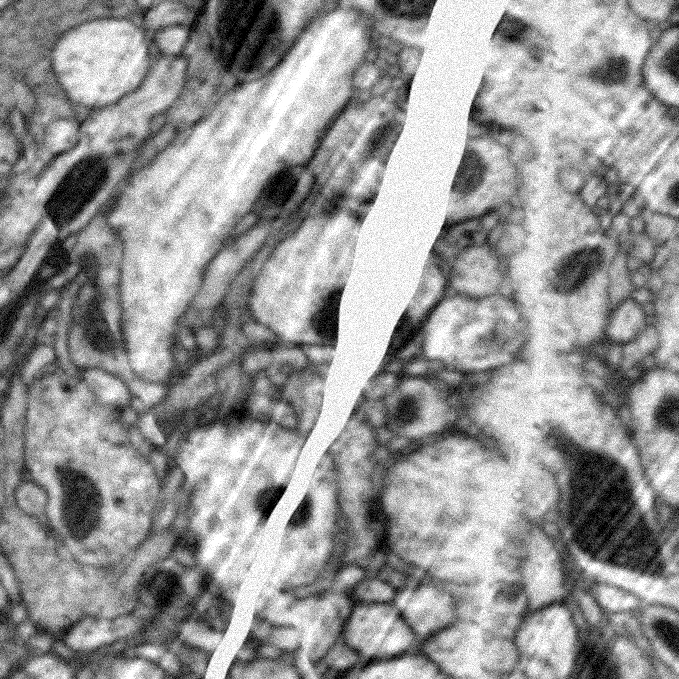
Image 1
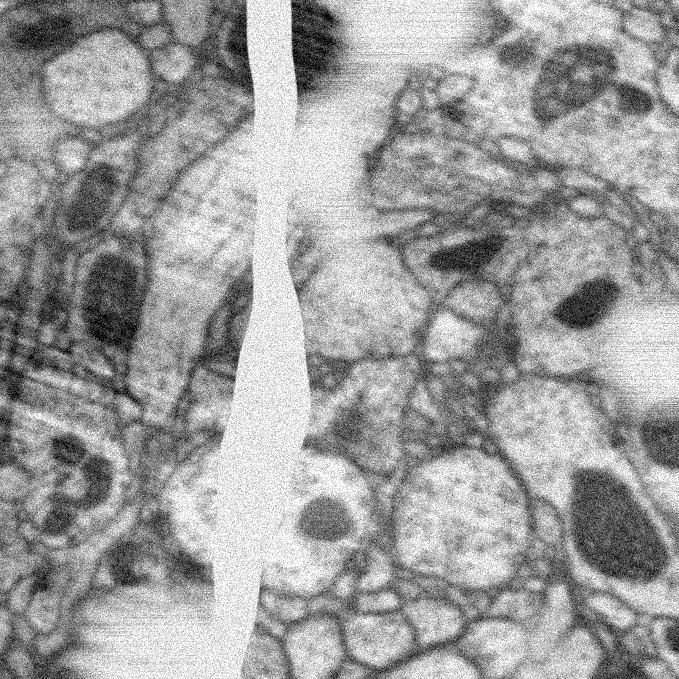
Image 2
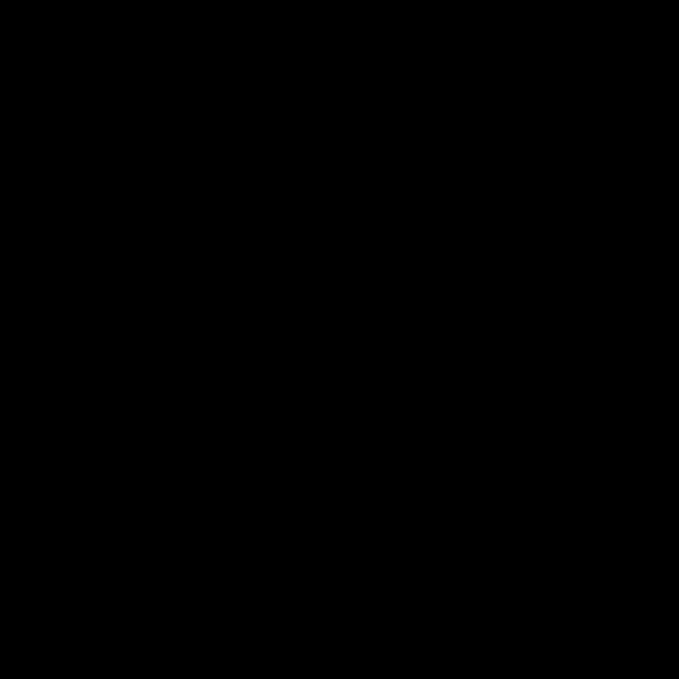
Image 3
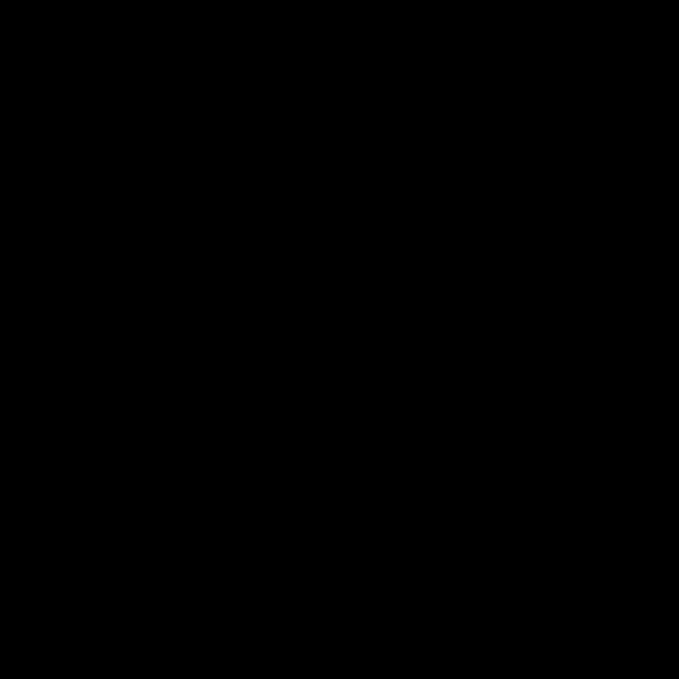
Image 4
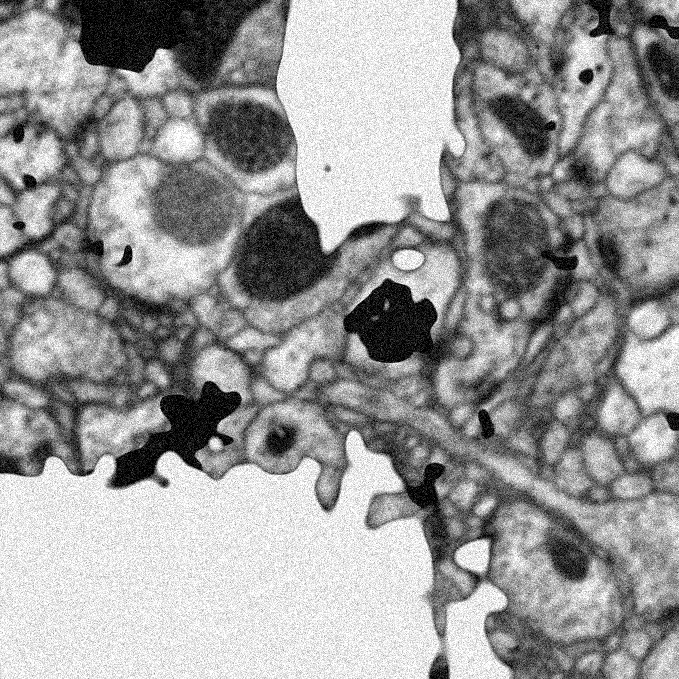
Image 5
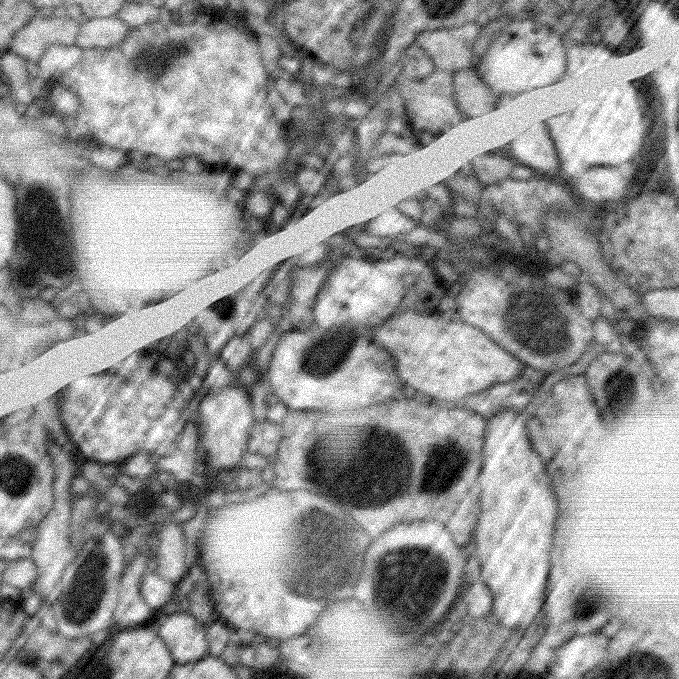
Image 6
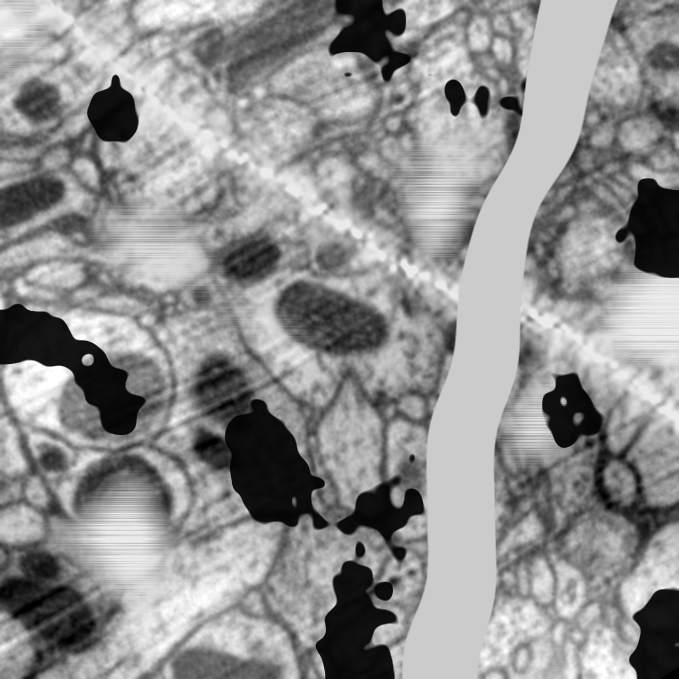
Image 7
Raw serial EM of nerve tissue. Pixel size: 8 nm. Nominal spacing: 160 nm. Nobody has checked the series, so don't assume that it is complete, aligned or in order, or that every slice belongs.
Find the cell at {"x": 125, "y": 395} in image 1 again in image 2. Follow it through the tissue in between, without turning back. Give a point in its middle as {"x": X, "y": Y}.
{"x": 94, "y": 359}

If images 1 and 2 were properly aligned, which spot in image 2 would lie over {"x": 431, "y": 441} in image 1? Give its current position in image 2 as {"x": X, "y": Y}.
{"x": 448, "y": 442}

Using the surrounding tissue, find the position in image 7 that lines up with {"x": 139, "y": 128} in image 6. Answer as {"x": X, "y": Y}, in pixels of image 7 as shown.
{"x": 419, "y": 85}

